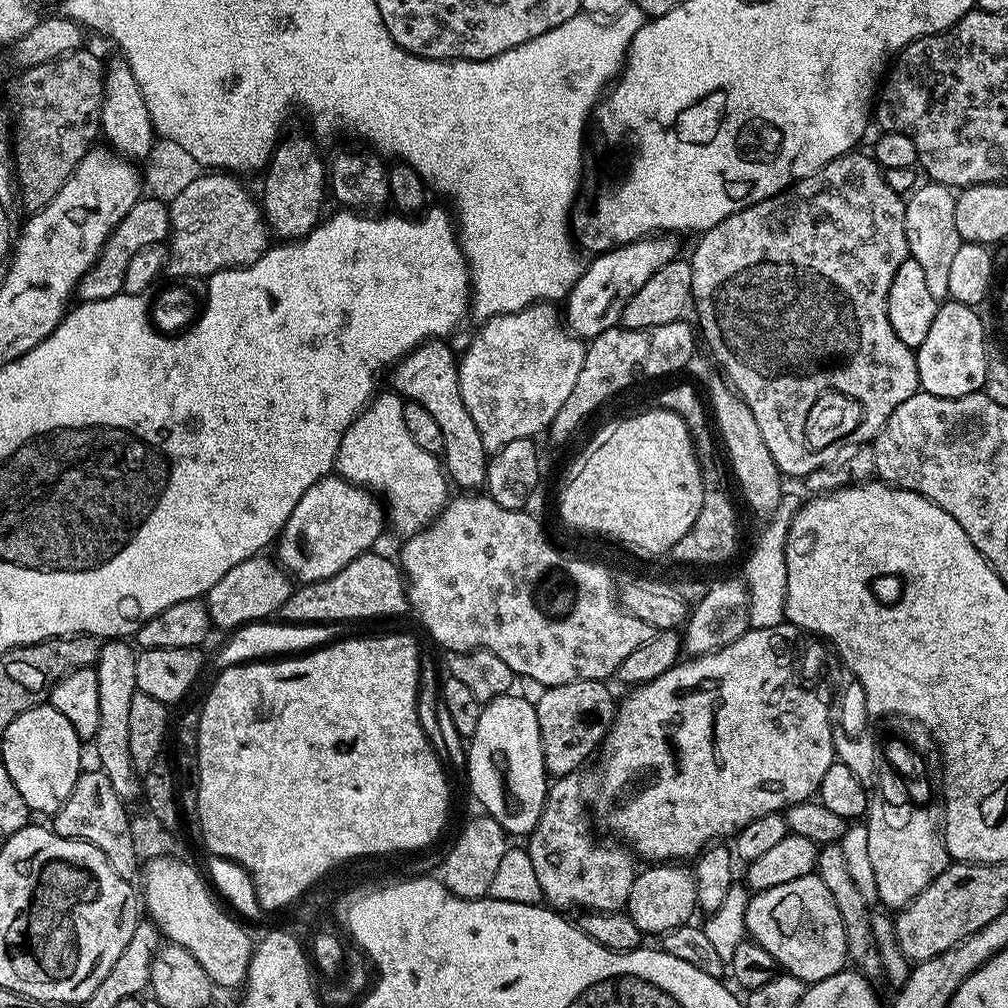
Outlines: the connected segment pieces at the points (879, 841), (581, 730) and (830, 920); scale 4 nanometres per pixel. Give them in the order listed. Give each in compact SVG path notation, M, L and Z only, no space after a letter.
M890 768L883 769L877 775L874 785L865 823L868 855L876 880L878 900L884 902L887 909L899 910L907 907L952 862L942 833L944 811L938 804L932 810L929 805L918 805L912 801L906 784Z
M575 680L574 682L559 684L553 688L545 687L542 699L536 703L536 713L538 714L538 730L542 738L544 765L549 777L555 778L579 773L581 771L579 768L591 756L593 759L594 753L601 747L618 711L617 697L612 697L612 692L607 688L608 686L603 680Z
M813 874L794 878L794 882L785 882L783 886L774 886L765 892L757 892L749 899L745 914L747 935L773 956L777 965L787 975L796 976L811 986L819 980L830 978L845 971L846 952L839 948L815 948L816 936L820 940L844 940L845 927L830 898L830 890Z

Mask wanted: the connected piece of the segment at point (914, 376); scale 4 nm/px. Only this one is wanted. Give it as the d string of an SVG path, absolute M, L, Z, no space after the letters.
M853 150L847 156L839 156L836 160L830 161L825 168L820 168L812 176L796 181L791 188L773 196L771 200L763 200L743 208L741 212L730 214L697 239L700 241L697 242L692 256L690 255L692 304L694 312L696 308L697 318L700 319L699 335L703 343L704 340L708 343L717 365L724 361L724 352L728 352L728 348L732 348L732 352L736 352L740 360L748 360L748 356L764 360L768 352L776 352L776 356L781 356L780 348L784 348L784 359L796 356L796 352L800 352L800 356L812 356L812 364L808 364L807 371L815 369L824 372L828 380L836 380L836 390L841 397L859 402L868 416L871 412L876 412L876 416L885 416L887 420L890 414L894 414L894 410L898 410L898 406L902 406L902 402L906 402L906 398L921 391L915 351L911 347L908 349L907 342L892 329L892 320L888 317L888 296L893 295L893 274L898 270L898 266L902 266L904 261L909 259L909 254L904 221L906 200L884 181L883 175L885 176L885 173L871 155L863 156L860 150Z

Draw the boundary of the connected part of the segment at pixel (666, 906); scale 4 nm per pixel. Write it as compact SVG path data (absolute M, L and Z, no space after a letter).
M660 862L645 868L648 869L641 869L631 884L625 908L640 932L646 936L661 936L689 923L693 919L692 914L697 911L695 873L687 865L678 862Z

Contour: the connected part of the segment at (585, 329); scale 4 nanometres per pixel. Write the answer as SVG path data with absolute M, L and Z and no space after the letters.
M653 234L593 255L592 264L590 260L562 304L562 316L568 331L577 338L590 341L598 334L617 327L626 302L630 302L630 298L634 298L650 278L654 278L657 270L677 259L676 240L672 234Z

